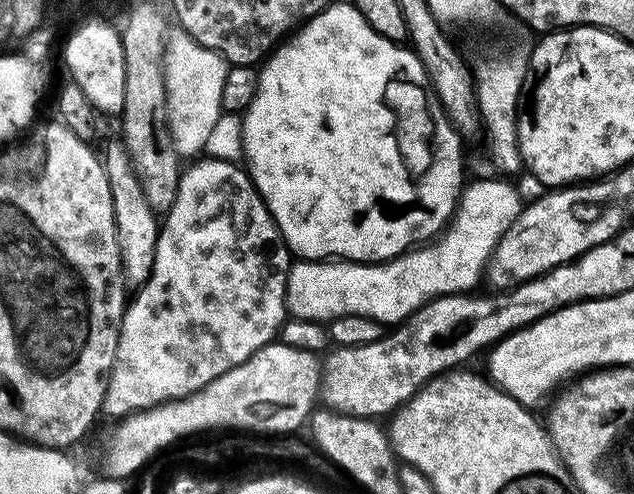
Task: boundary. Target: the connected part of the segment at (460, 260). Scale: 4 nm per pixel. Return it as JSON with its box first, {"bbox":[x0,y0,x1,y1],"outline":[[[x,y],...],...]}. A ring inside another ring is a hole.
{"bbox":[286,178,524,326],"outline":[[[506,178],[471,179],[463,187],[458,205],[454,209],[444,231],[437,238],[415,246],[393,260],[385,262],[319,262],[302,260],[290,265],[286,279],[286,307],[291,317],[315,322],[329,322],[341,316],[358,315],[379,320],[383,326],[397,326],[407,320],[413,312],[422,308],[429,300],[438,296],[466,294],[474,283],[483,277],[486,263],[490,259],[498,240],[521,211],[524,200]]]}

